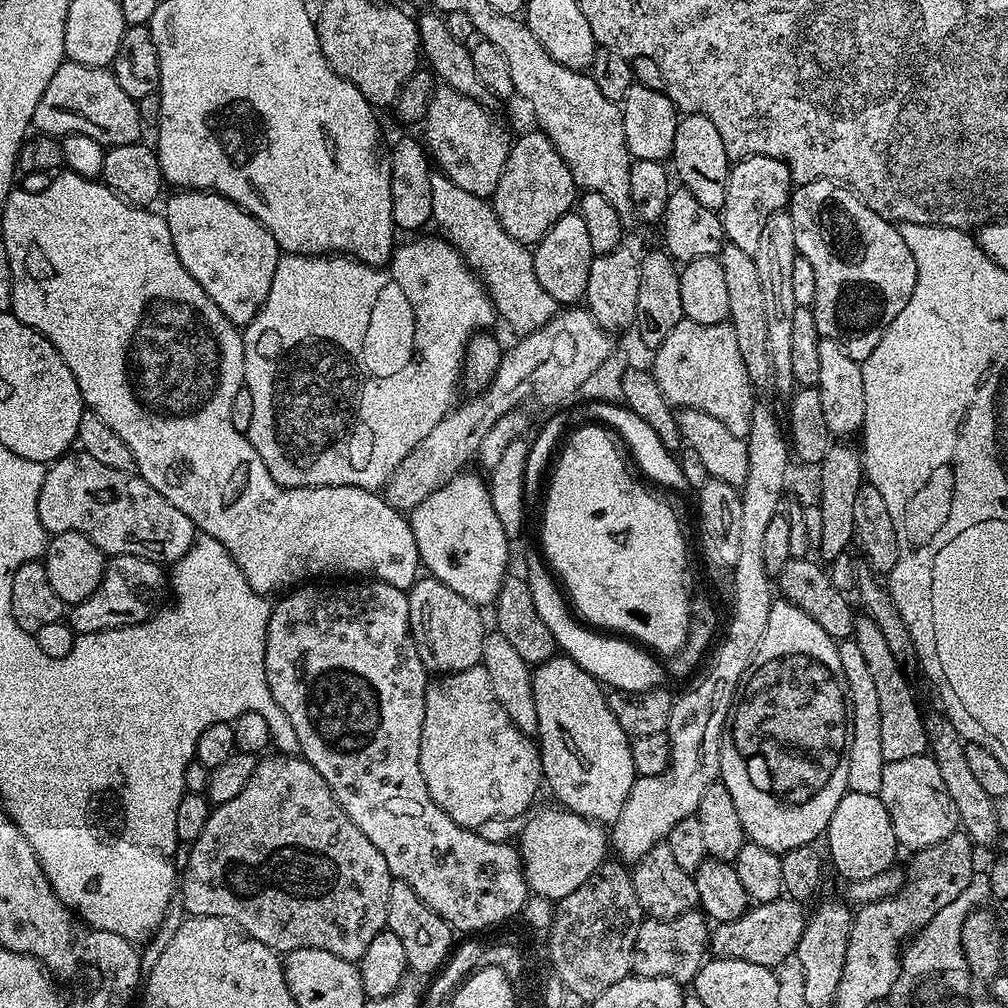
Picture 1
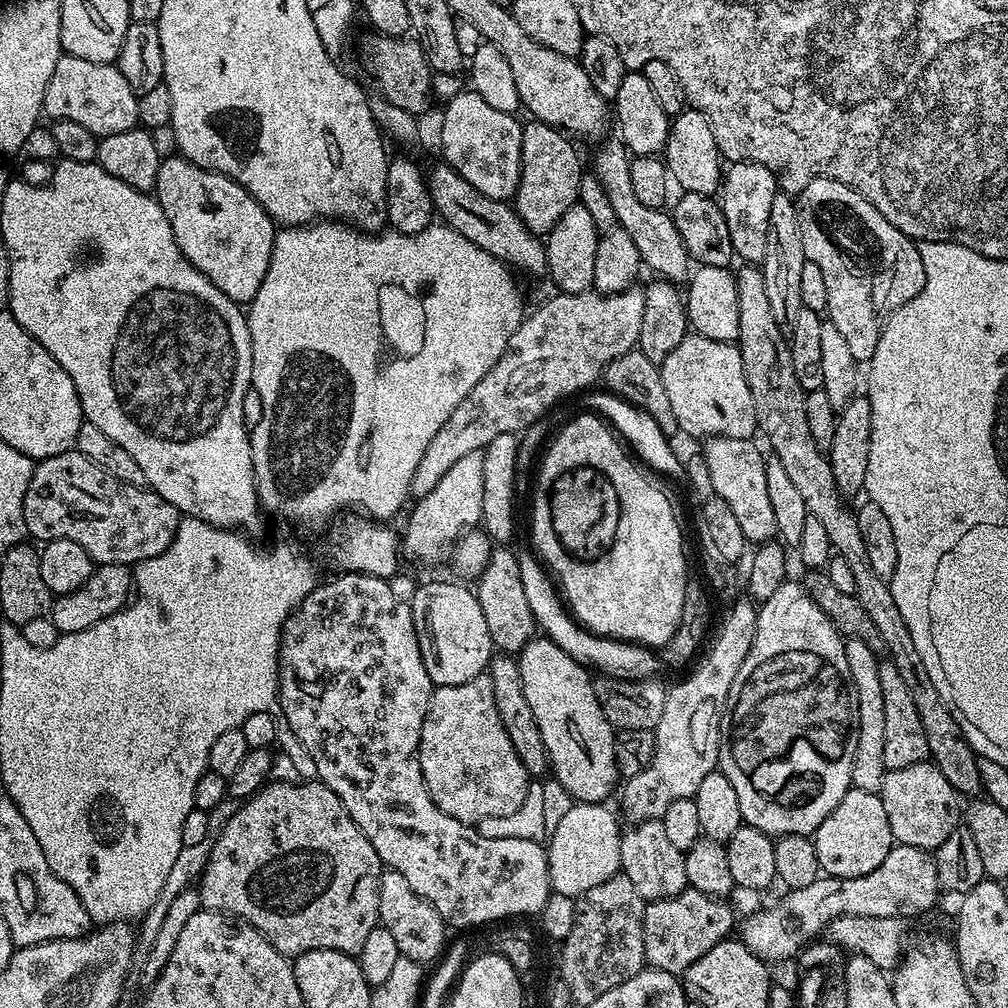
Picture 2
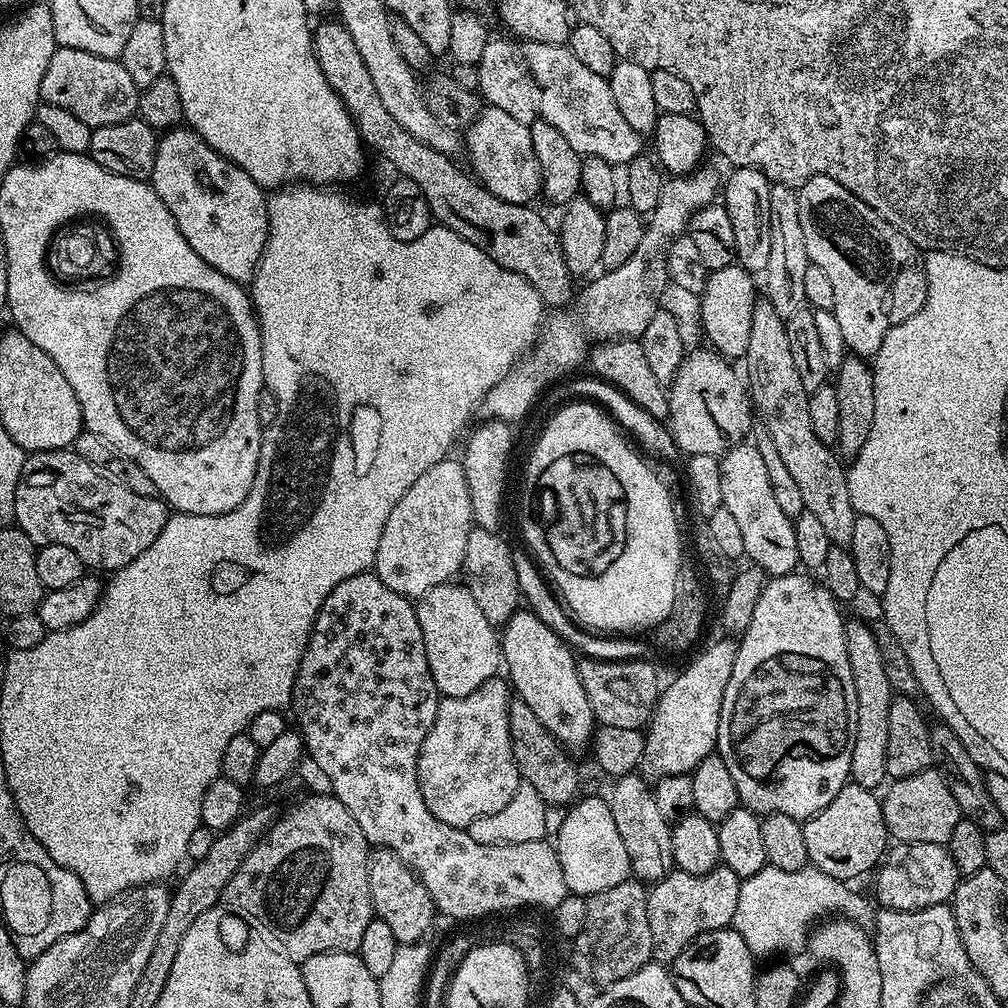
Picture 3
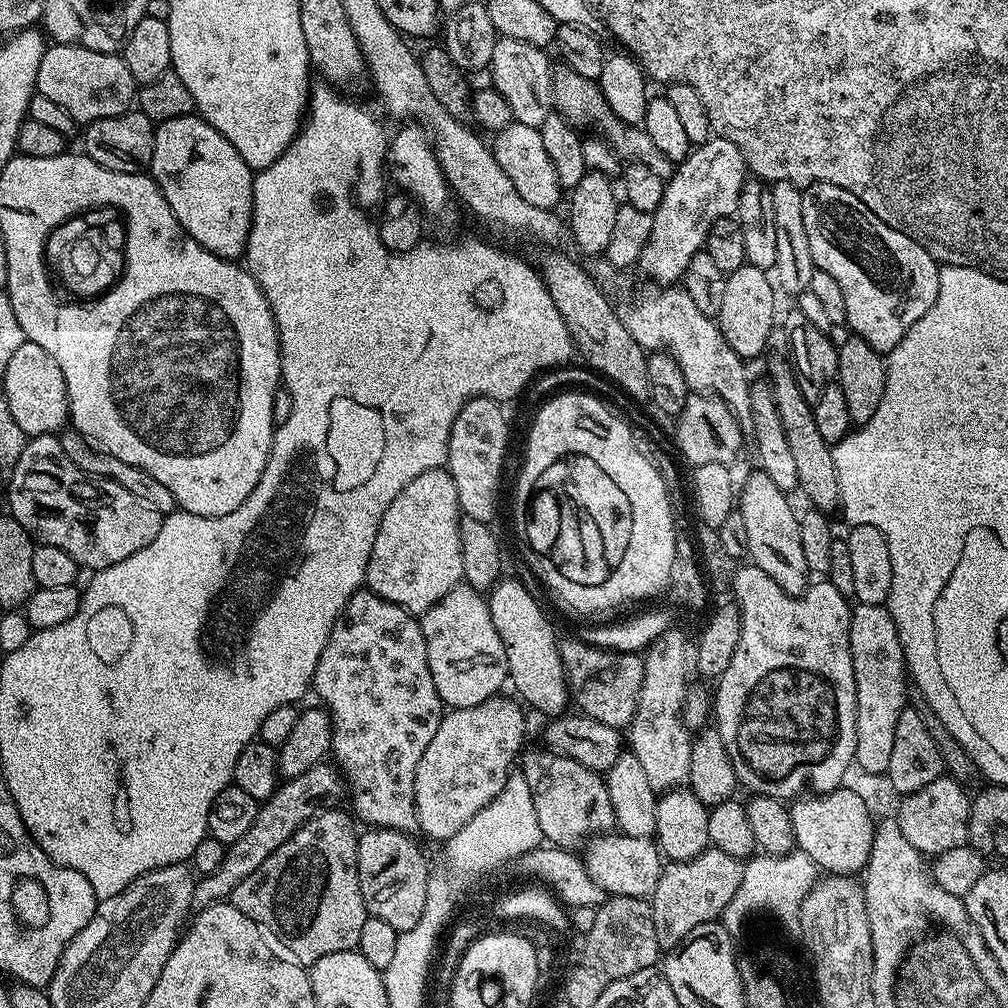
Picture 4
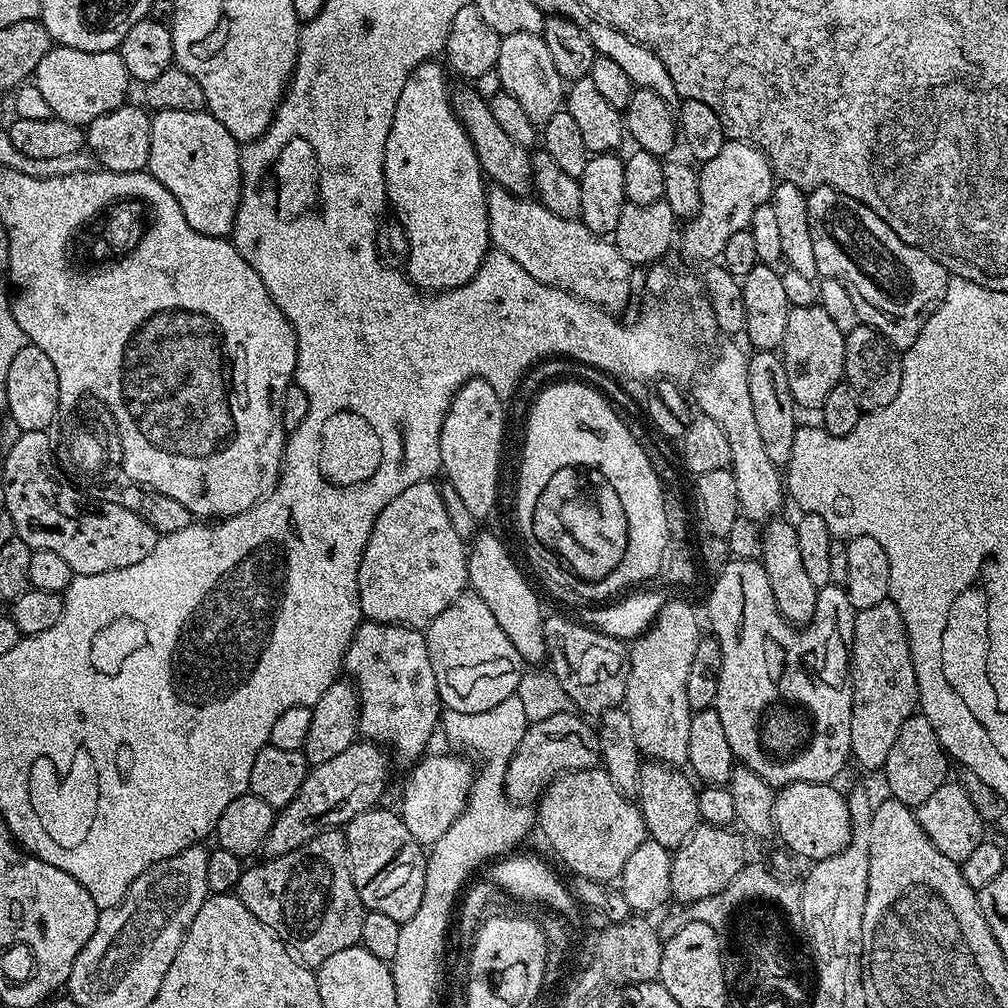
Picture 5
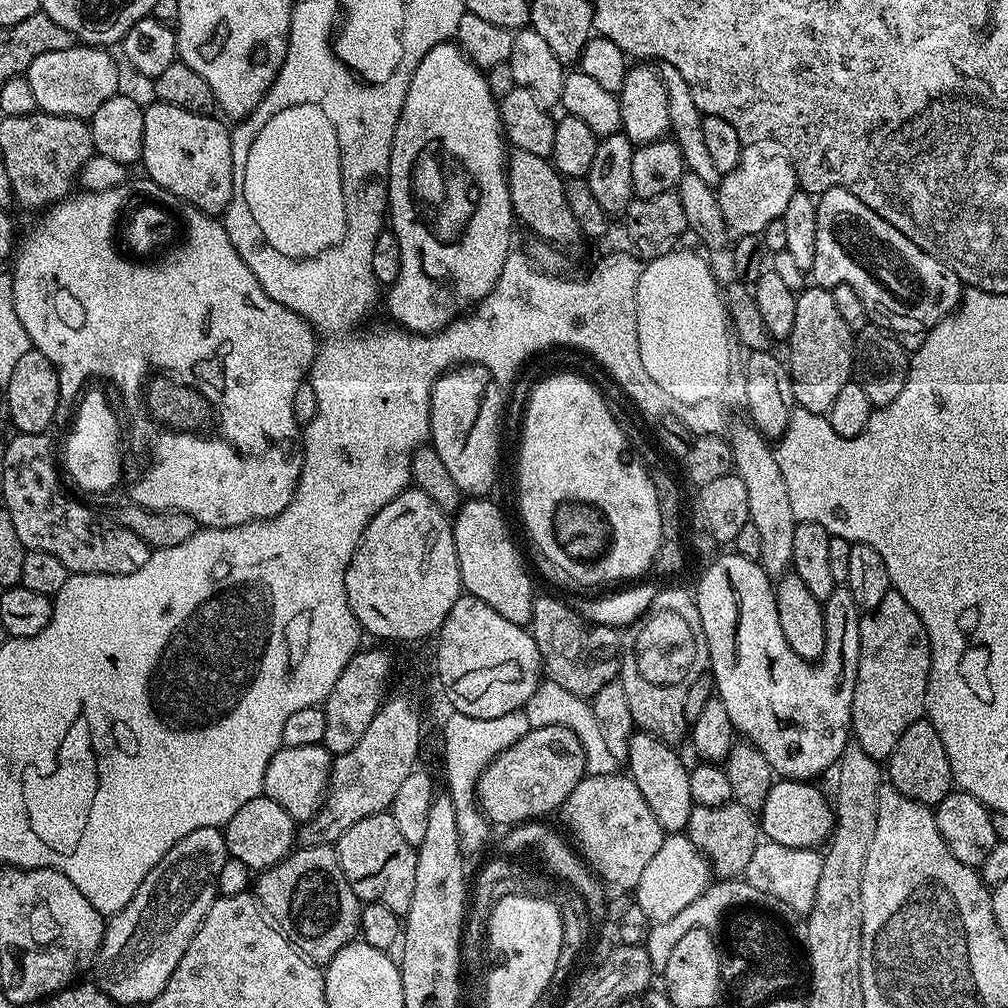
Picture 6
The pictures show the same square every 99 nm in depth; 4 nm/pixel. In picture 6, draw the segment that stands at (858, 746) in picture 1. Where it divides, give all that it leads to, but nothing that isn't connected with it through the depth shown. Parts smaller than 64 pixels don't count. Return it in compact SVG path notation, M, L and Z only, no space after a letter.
M889 590L886 598L878 602L860 618L860 649L858 650L858 674L852 699L852 731L854 742L870 754L870 758L884 762L898 746L902 730L925 715L928 707L928 675L932 669L932 651L928 635L922 626L922 618L895 590Z

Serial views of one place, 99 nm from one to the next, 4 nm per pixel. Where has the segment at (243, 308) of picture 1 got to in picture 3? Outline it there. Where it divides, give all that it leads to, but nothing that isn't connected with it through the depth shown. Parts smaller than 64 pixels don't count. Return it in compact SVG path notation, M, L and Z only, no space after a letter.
M177 126L167 129L157 139L150 183L158 198L162 198L166 210L174 214L174 222L178 222L178 230L182 230L182 238L190 242L191 248L198 253L198 258L210 262L210 266L214 266L218 274L226 274L226 278L241 282L251 281L266 248L269 197L265 189L254 182L250 174L246 174L246 170L214 151L191 128Z

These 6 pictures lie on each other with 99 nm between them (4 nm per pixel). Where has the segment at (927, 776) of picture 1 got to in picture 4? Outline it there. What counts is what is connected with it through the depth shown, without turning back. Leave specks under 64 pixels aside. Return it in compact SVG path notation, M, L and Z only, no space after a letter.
M945 774L939 776L930 786L922 786L922 790L914 790L899 802L900 813L894 819L902 830L906 842L914 846L926 858L941 856L946 850L954 850L968 842L968 810L969 793L958 781Z

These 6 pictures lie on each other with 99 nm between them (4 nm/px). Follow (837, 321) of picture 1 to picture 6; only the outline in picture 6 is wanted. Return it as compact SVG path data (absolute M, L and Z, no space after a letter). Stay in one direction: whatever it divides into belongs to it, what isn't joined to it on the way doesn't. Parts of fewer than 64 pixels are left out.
M831 188L819 193L816 209L818 210L818 236L814 250L814 266L810 273L811 283L817 288L829 290L839 284L851 286L858 294L858 298L862 298L862 306L866 306L869 321L892 333L904 349L919 348L930 329L952 315L960 305L962 285L954 270L950 270L938 258L914 246L914 242L910 242L906 234L894 230L890 222L878 218L878 214L874 214L870 206L854 198L850 190Z

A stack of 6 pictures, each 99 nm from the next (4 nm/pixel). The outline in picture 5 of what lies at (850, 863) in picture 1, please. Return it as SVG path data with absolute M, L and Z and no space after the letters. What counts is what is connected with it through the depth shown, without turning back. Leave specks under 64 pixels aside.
M794 782L787 784L776 793L774 818L776 819L775 835L796 856L807 862L834 858L846 850L852 841L850 810L847 795L836 789L835 783L815 784L814 782Z

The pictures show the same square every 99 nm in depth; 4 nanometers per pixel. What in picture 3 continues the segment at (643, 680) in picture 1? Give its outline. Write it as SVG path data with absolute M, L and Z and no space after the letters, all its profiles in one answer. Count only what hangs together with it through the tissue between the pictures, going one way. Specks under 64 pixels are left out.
M520 548L513 549L512 557L514 558L514 570L518 577L521 597L525 600L527 607L541 618L542 622L545 622L546 625L563 637L569 647L578 652L580 650L581 655L595 660L634 660L647 655L645 644L636 641L636 638L605 636L582 629L569 616L561 601L555 596L553 589L549 586L547 579L543 576L535 561L523 549L520 551Z

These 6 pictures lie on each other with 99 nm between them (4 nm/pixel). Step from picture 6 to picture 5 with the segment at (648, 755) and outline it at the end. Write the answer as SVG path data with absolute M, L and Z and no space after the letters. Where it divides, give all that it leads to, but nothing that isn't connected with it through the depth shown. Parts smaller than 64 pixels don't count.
M655 762L645 763L640 769L639 796L638 807L644 819L647 839L658 842L660 848L681 848L692 837L695 828L702 823L698 810L700 794L697 785L693 777L679 767Z

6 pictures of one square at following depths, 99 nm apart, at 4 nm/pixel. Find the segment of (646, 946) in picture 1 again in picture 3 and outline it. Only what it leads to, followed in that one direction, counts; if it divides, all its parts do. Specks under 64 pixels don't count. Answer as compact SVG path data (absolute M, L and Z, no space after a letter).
M718 866L706 874L686 874L679 870L673 870L661 880L655 881L648 888L646 898L646 918L650 918L650 942L652 954L657 961L671 962L698 938L698 934L706 934L710 930L729 927L734 918L734 910L738 910L738 890L740 889L740 876L734 874L734 870Z

